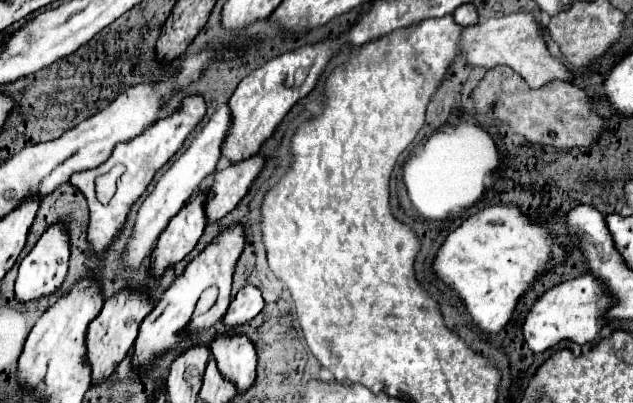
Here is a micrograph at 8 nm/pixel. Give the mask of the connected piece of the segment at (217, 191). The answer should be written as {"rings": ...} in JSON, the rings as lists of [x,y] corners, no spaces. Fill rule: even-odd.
{"rings":[[[256,154],[242,164],[234,164],[234,166],[230,164],[212,174],[212,184],[204,192],[206,194],[204,214],[208,222],[216,222],[236,208],[236,204],[248,192],[252,180],[262,170],[262,164],[264,158]]]}

